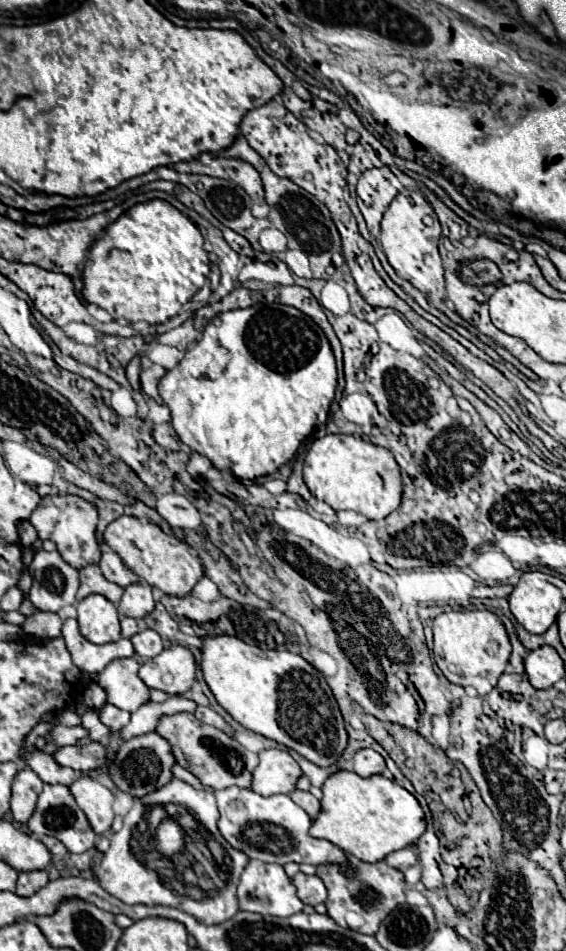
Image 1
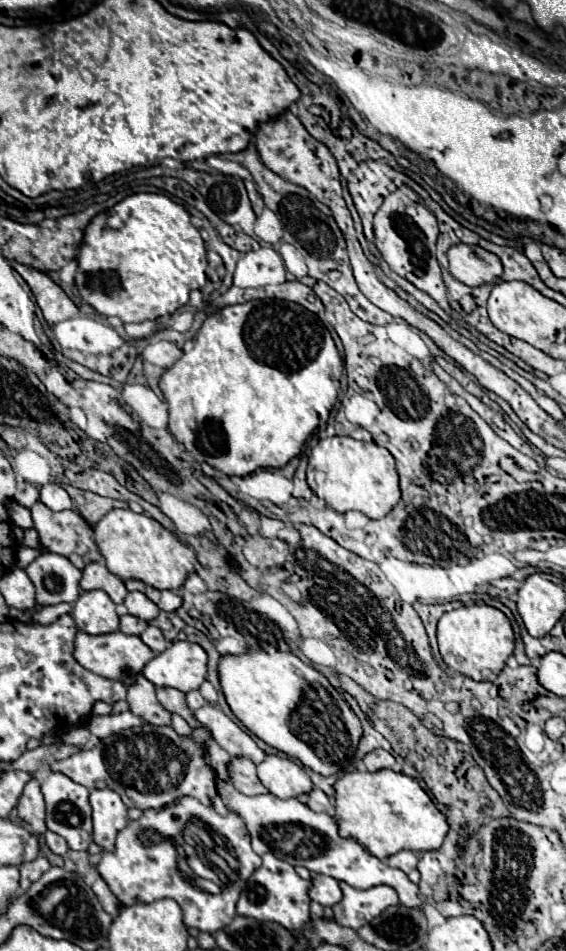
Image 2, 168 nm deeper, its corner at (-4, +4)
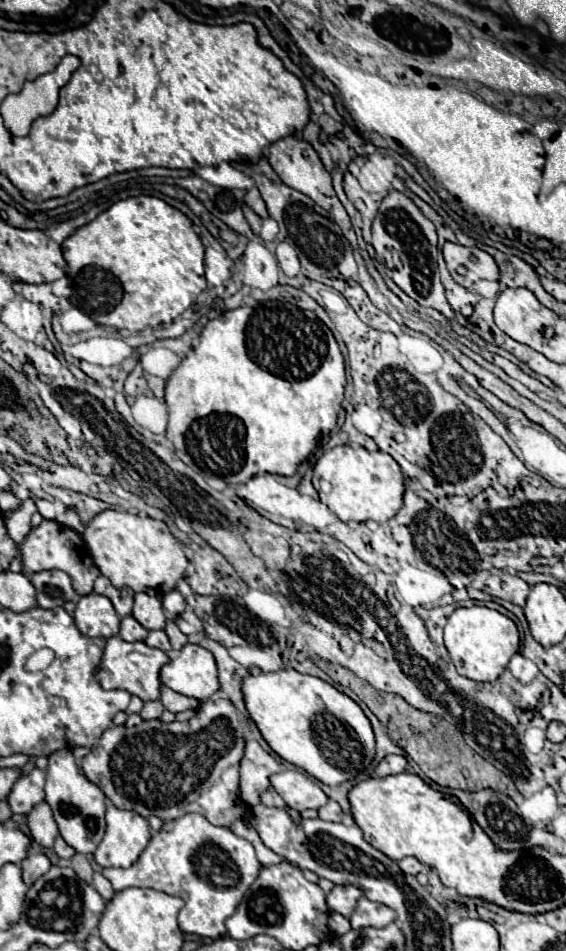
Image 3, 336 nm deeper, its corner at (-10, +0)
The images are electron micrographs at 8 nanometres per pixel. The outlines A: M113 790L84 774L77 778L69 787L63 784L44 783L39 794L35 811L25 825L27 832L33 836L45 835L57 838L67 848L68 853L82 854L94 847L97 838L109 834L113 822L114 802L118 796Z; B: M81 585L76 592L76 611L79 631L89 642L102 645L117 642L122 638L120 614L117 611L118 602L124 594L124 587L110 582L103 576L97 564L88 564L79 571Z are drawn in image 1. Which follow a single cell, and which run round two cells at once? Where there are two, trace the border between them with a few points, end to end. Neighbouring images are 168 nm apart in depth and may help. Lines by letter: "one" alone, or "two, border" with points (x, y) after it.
A: two, border (68, 787), (76, 805), (86, 817), (97, 837)
B: two, border (77, 602), (90, 593), (99, 593), (116, 605)

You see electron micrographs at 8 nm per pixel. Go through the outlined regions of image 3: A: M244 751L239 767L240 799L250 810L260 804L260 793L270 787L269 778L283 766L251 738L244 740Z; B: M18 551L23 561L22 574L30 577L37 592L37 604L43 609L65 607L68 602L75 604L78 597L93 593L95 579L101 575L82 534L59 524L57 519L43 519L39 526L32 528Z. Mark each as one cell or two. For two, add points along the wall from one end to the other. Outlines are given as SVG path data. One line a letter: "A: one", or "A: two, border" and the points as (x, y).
A: one
B: two, border (29, 576), (33, 572), (42, 569), (60, 569), (70, 577), (72, 586), (78, 596)

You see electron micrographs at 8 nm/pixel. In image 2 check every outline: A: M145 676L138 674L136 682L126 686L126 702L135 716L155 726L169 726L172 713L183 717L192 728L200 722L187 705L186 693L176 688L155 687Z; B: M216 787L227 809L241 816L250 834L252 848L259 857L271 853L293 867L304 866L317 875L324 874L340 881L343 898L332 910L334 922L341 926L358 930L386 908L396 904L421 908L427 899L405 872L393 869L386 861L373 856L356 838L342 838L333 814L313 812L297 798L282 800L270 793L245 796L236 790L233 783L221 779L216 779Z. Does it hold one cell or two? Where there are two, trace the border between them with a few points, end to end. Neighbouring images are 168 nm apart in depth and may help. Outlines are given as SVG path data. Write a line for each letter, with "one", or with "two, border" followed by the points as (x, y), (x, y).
A: two, border (156, 687), (154, 689), (156, 699), (171, 713)
B: two, border (340, 882), (344, 881), (358, 889), (380, 884), (388, 885), (395, 891), (400, 903)

